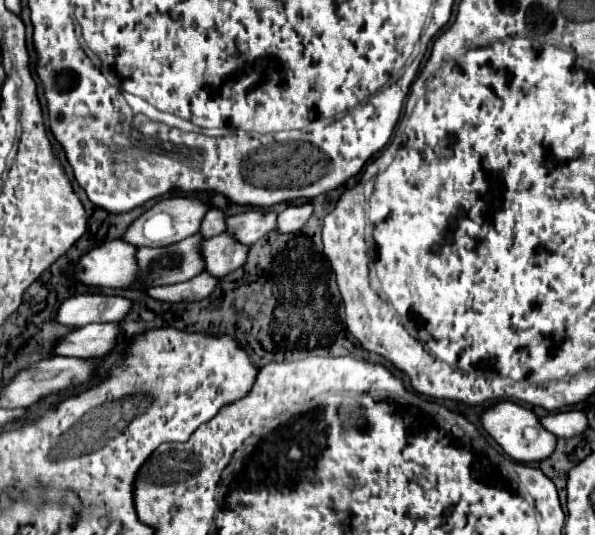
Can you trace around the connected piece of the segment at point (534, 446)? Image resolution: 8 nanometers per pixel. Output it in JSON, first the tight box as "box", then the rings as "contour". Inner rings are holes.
{"box":[481,401,557,463],"contour":[[[499,401],[499,405],[493,405],[483,411],[481,415],[481,427],[497,441],[497,445],[515,461],[519,463],[533,463],[547,459],[553,449],[557,437],[553,437],[547,429],[541,427],[537,415],[531,409],[525,409],[513,401]]]}

